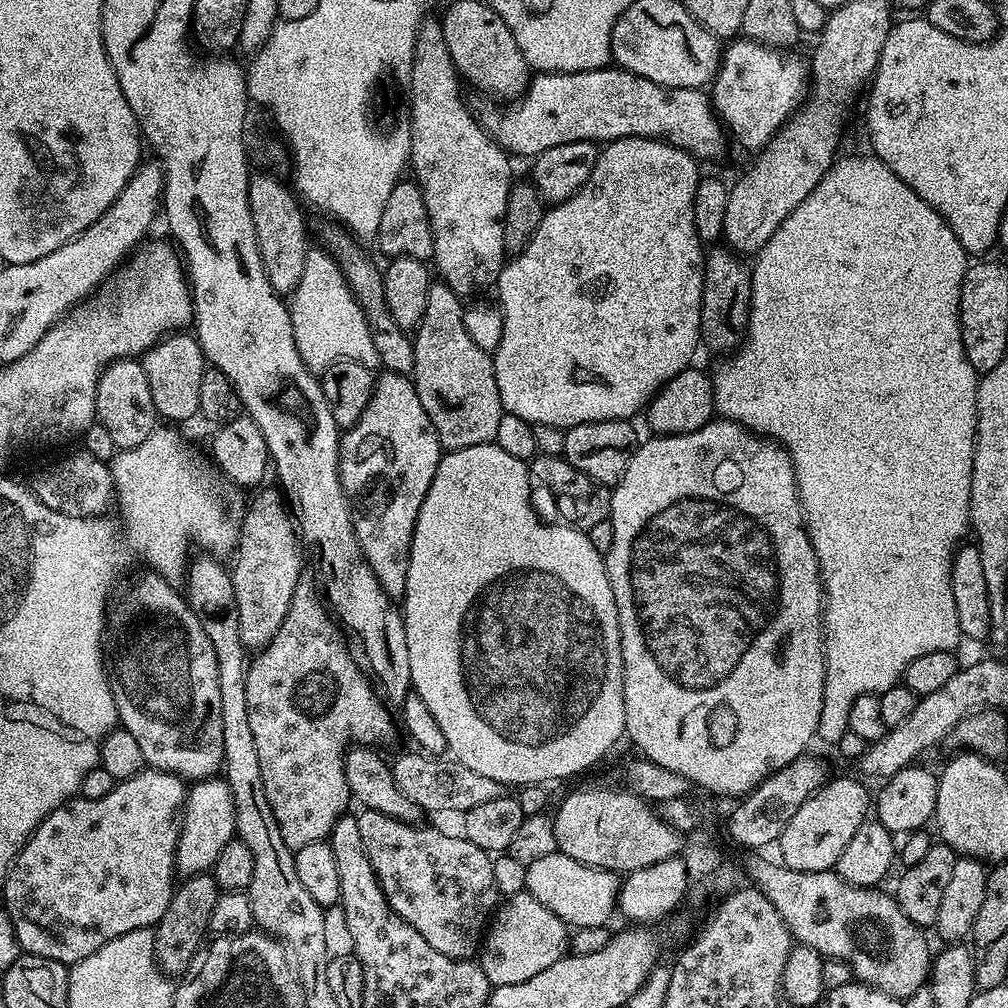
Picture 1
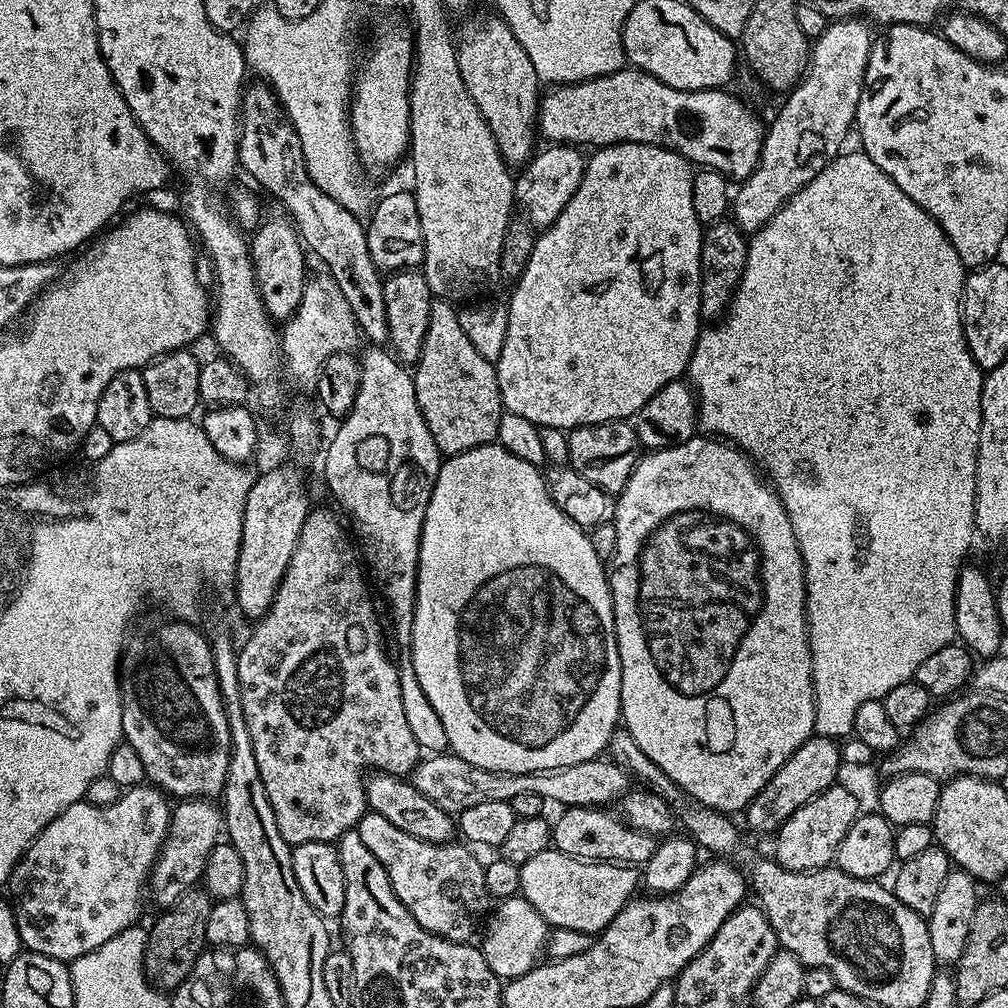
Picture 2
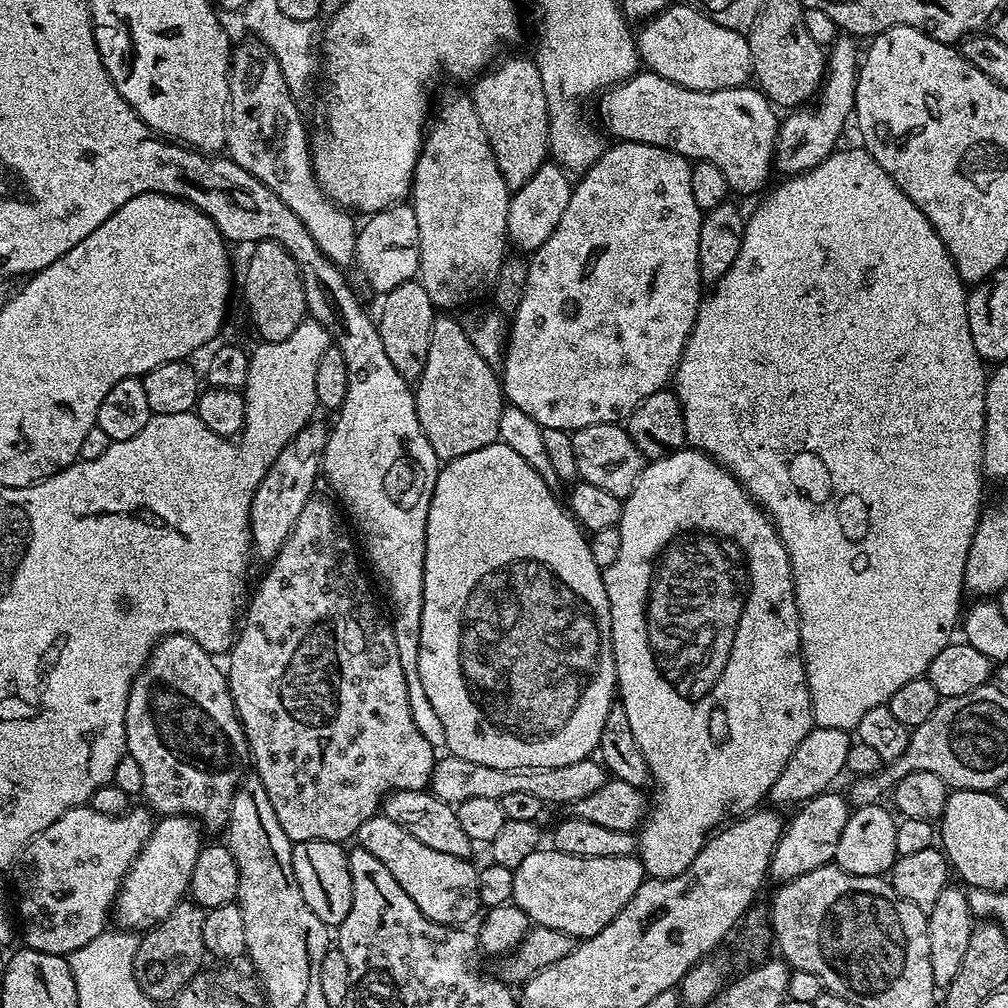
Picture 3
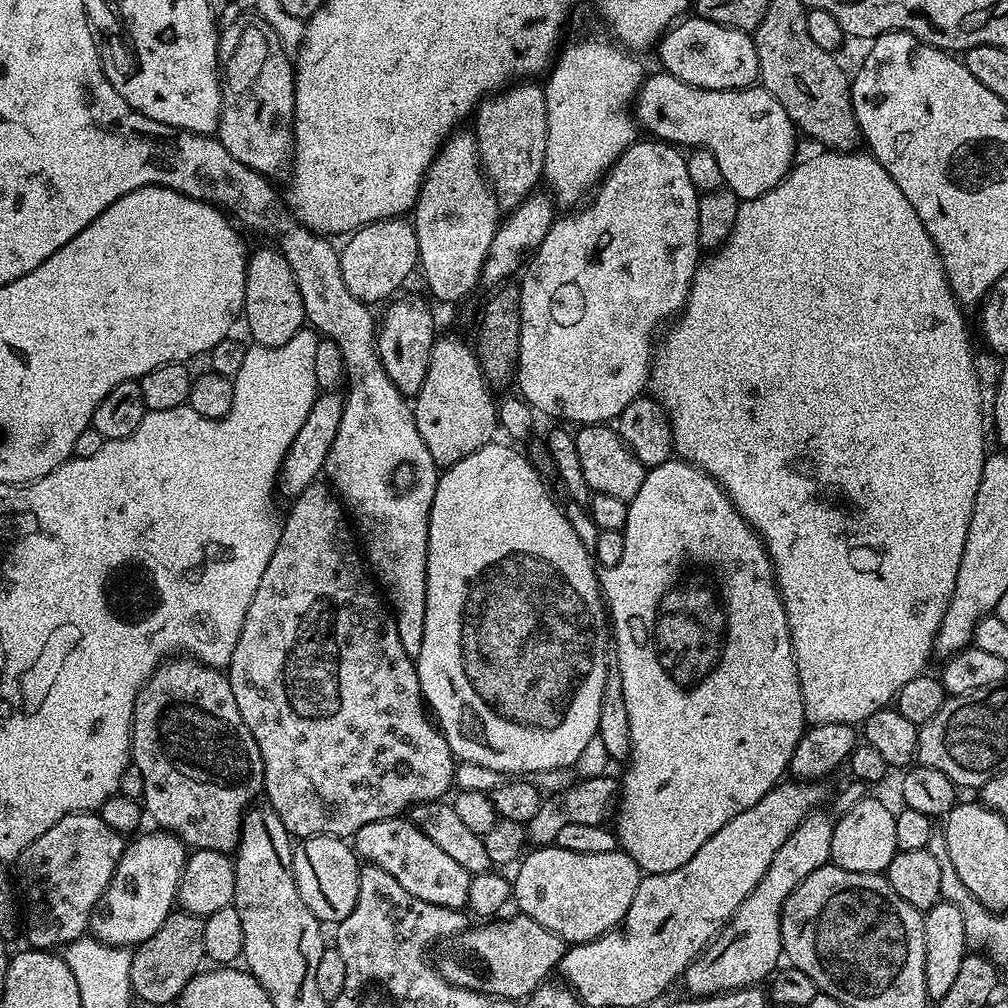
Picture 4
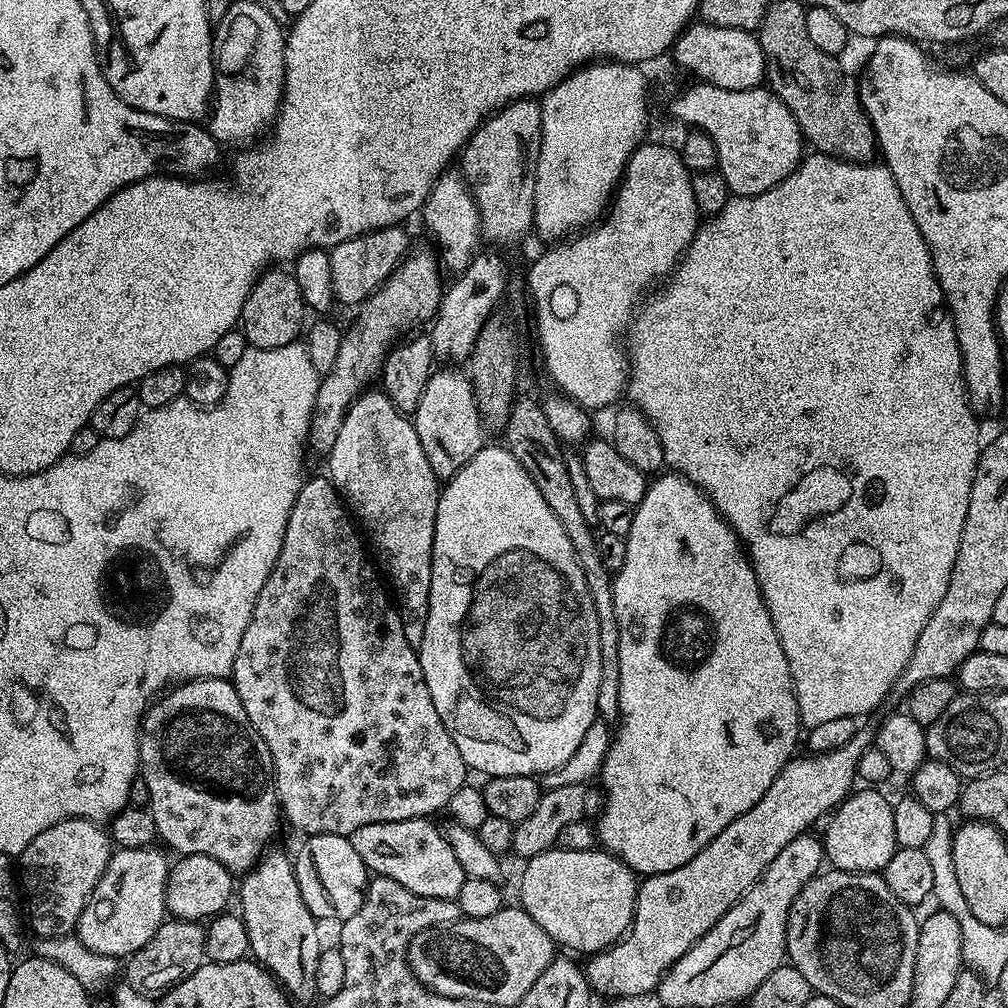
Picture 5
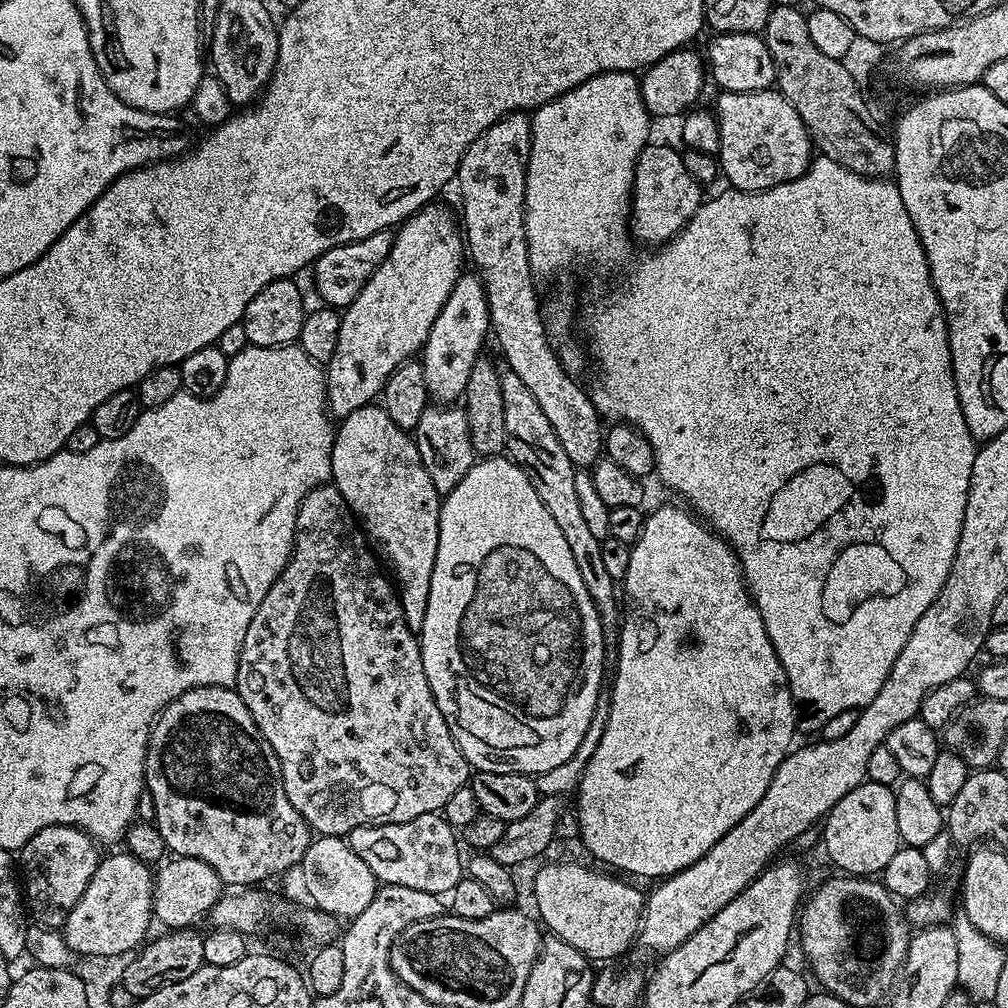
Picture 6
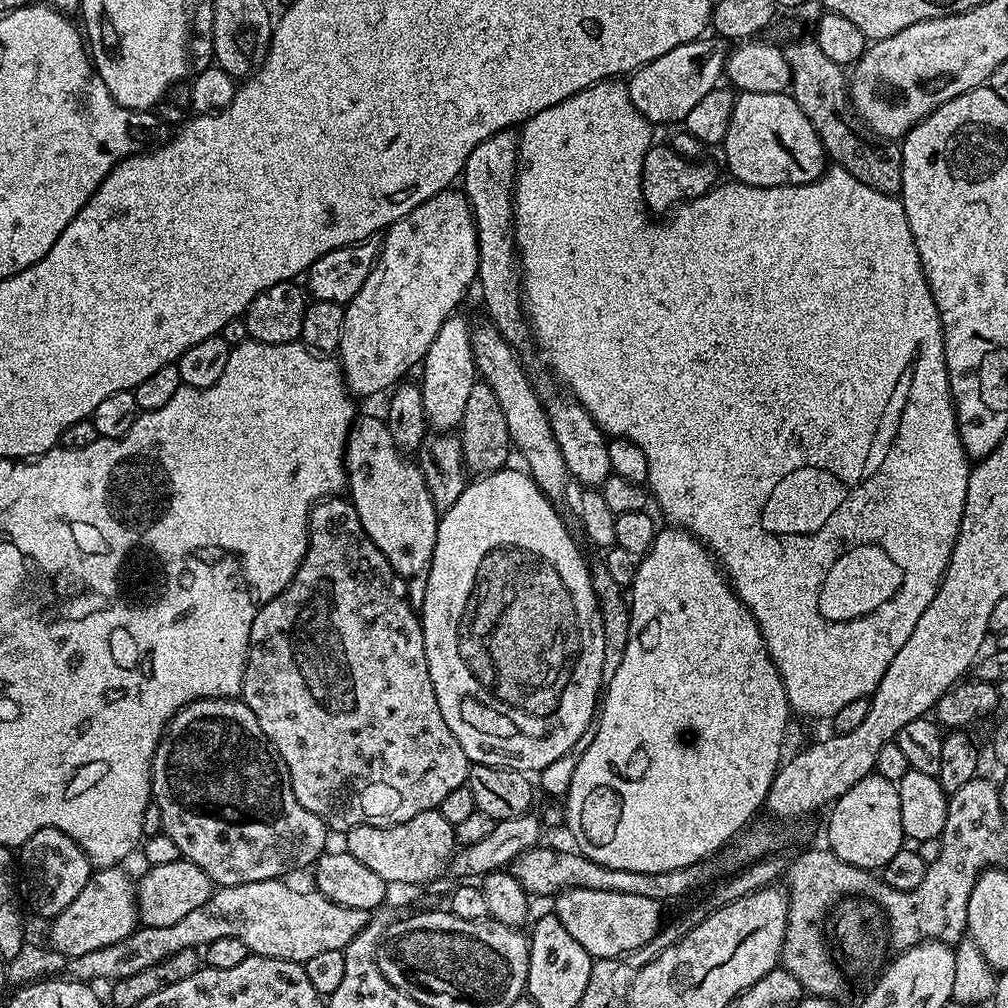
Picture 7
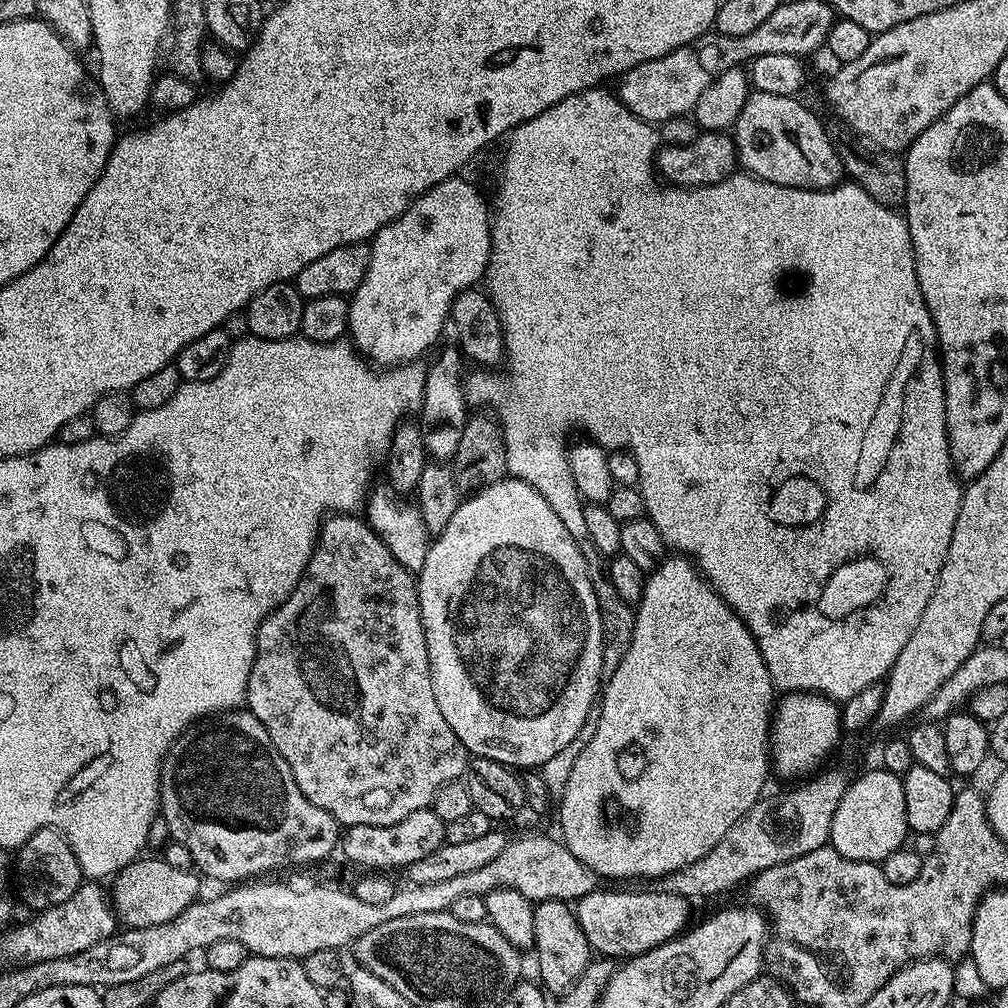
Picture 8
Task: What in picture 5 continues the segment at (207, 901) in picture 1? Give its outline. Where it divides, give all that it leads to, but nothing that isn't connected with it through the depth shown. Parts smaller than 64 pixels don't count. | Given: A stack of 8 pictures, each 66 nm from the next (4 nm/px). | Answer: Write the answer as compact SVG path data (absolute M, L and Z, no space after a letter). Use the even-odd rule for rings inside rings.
M165 919L158 934L154 934L154 938L150 938L150 942L142 946L142 950L127 957L125 964L128 965L125 968L123 965L122 968L123 979L135 990L151 998L167 992L178 982L190 978L190 974L194 974L194 970L198 970L206 962L204 930L205 925L195 920Z

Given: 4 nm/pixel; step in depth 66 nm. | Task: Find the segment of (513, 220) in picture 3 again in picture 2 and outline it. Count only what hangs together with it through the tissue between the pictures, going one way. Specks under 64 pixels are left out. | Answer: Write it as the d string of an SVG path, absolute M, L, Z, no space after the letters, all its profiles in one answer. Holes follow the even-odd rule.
M552 142L544 147L548 148L541 147L532 159L519 169L520 176L518 172L515 177L516 198L519 207L524 207L523 219L540 230L549 228L558 218L558 214L566 210L566 202L574 198L582 182L586 163L585 153L580 153L583 151L579 147L559 142Z

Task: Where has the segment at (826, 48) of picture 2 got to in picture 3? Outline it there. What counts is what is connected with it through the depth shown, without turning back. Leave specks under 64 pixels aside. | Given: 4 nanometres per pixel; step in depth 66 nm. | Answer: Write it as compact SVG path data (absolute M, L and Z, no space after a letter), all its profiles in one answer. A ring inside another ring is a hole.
M837 38L826 52L826 75L814 102L789 111L779 121L776 129L776 155L774 168L785 177L797 172L808 172L818 162L829 159L837 151L844 123L851 121L856 106L856 74L860 71L862 52L856 49L857 41L852 38Z

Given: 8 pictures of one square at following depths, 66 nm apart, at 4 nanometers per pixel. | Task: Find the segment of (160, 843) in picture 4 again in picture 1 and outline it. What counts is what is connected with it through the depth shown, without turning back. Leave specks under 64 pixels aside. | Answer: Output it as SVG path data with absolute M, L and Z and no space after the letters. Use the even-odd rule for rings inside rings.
M209 778L207 780L197 780L187 789L184 798L184 811L180 822L180 837L178 838L178 846L176 847L176 870L181 877L197 876L199 872L208 872L218 862L218 854L222 854L227 844L236 836L236 807L234 806L234 798L230 794L230 786L228 781L223 778Z

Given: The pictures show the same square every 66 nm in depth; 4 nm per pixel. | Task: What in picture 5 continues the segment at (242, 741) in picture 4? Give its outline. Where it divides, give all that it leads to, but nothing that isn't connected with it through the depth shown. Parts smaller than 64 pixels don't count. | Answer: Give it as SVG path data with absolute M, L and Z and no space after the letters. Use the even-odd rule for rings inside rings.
M231 679L185 680L149 703L140 721L138 776L146 782L157 837L180 856L202 854L222 862L233 874L243 874L264 855L282 825L270 750L246 718L242 698L238 698Z

